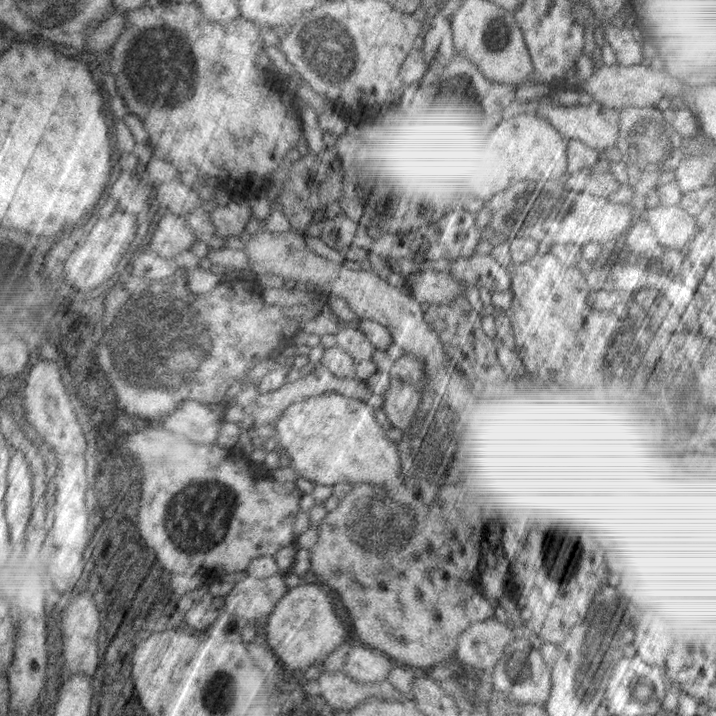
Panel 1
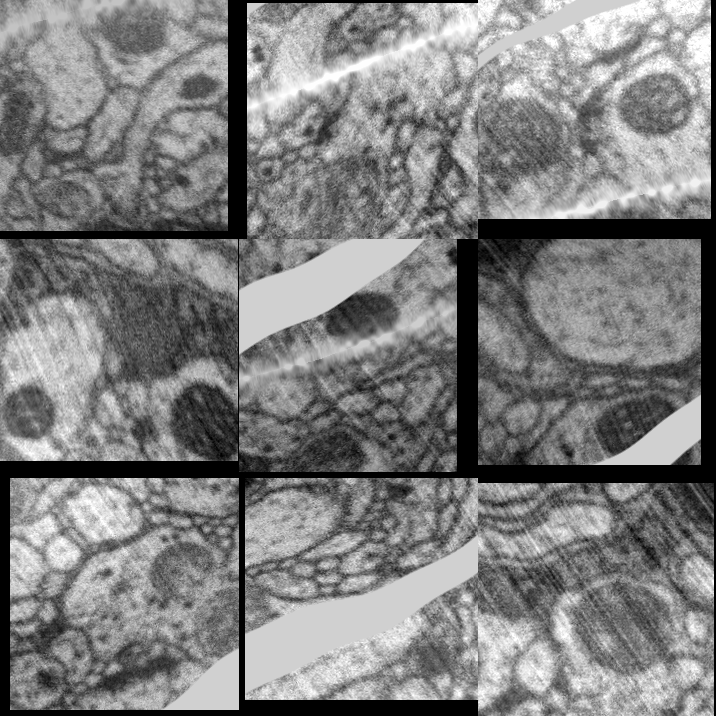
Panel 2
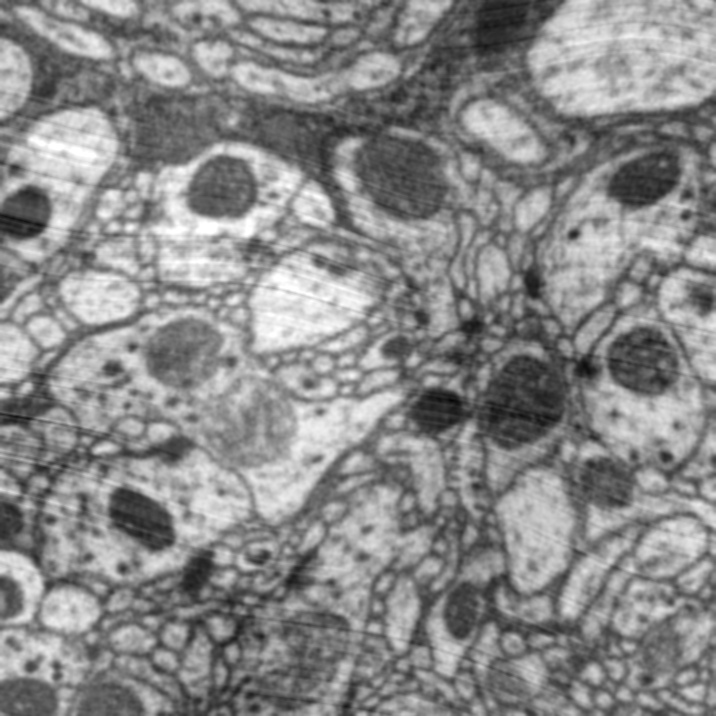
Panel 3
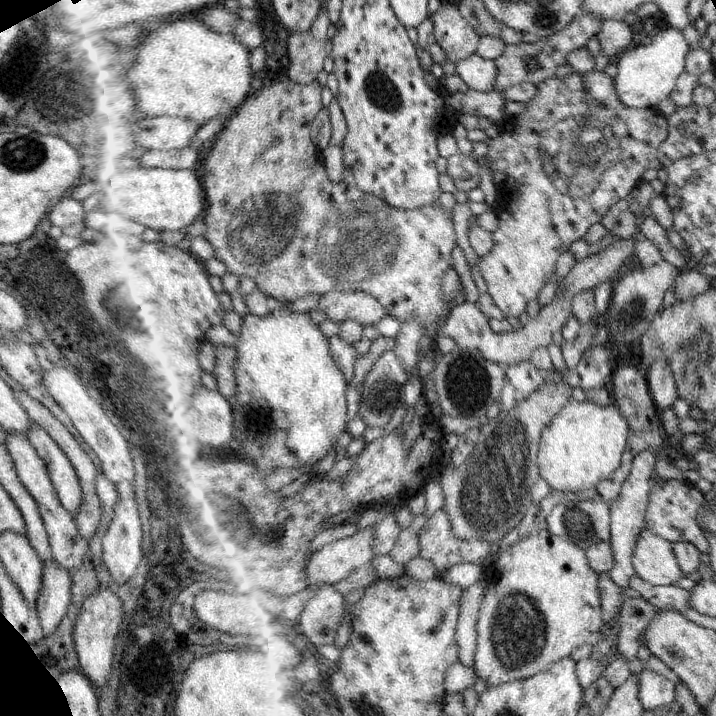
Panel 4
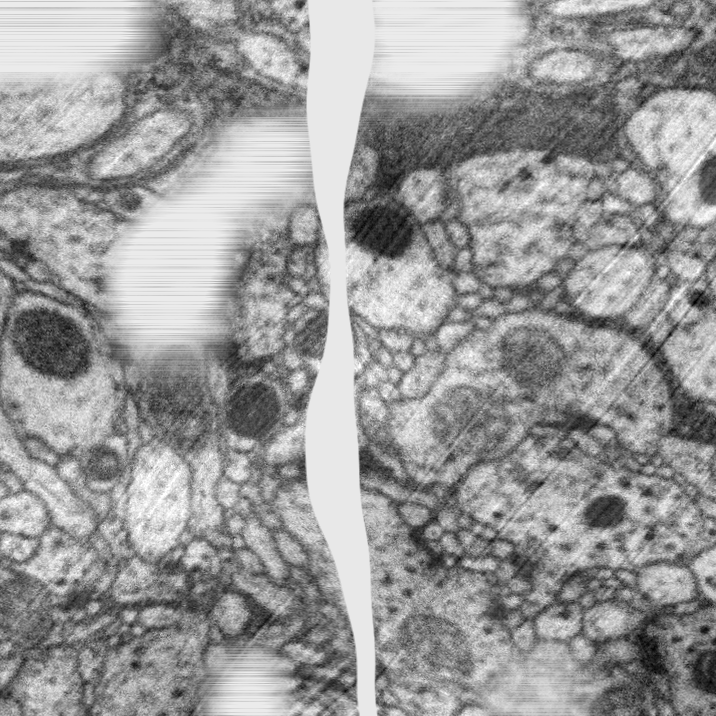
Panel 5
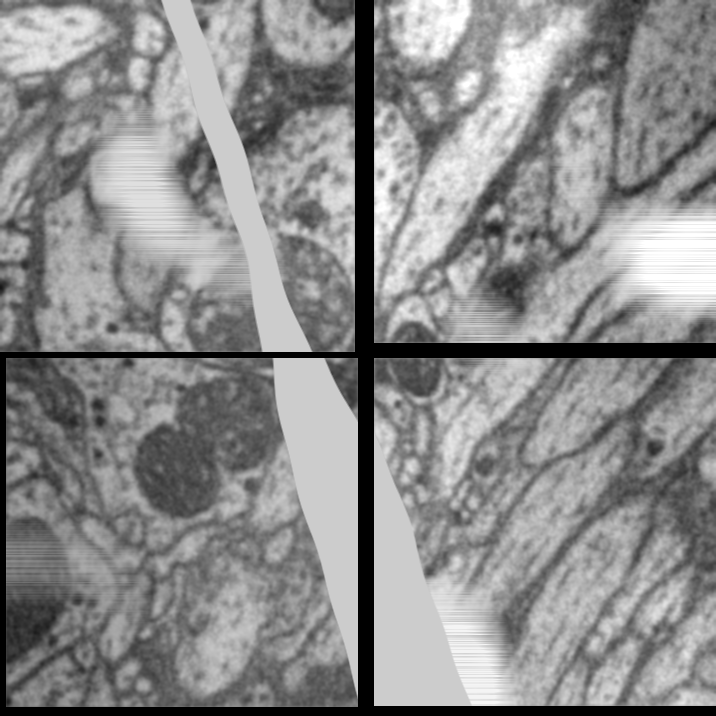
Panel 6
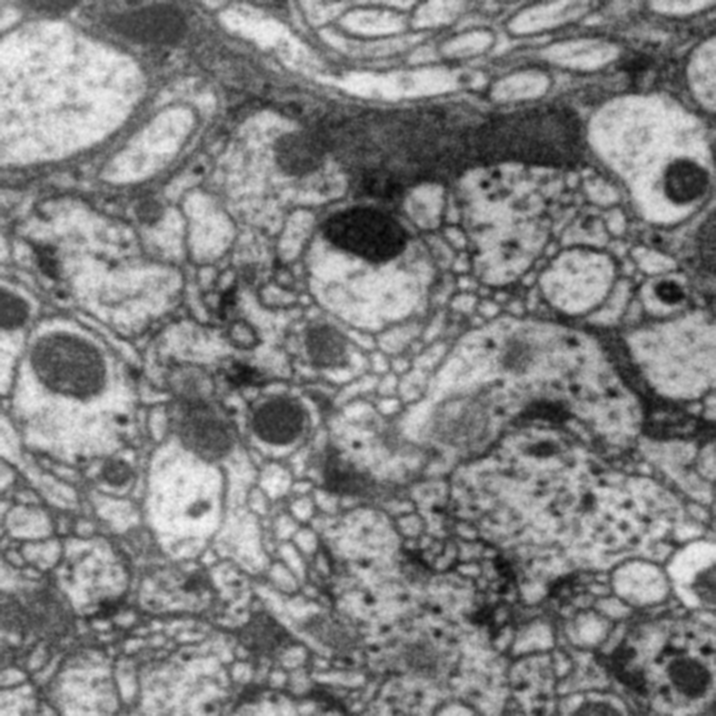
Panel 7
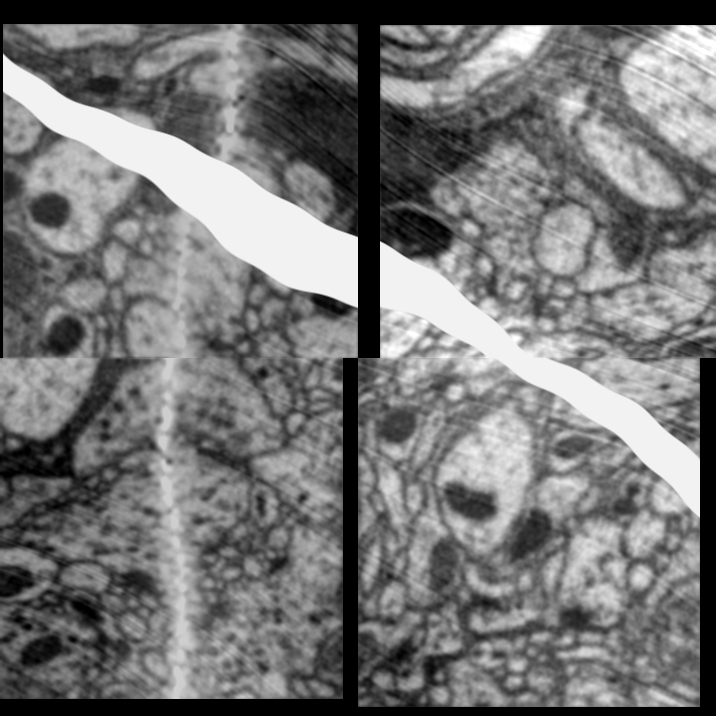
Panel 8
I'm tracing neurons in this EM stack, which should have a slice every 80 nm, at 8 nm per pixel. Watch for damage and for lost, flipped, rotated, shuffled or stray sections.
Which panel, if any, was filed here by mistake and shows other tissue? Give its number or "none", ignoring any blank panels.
6

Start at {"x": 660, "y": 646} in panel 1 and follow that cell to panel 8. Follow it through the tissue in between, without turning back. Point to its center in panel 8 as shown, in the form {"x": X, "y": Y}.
{"x": 92, "y": 577}

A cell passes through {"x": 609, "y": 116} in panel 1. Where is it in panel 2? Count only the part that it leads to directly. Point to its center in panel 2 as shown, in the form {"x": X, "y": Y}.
{"x": 107, "y": 128}

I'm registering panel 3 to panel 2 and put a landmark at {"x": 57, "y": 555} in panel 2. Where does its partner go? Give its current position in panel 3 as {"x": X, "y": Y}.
{"x": 37, "y": 337}

